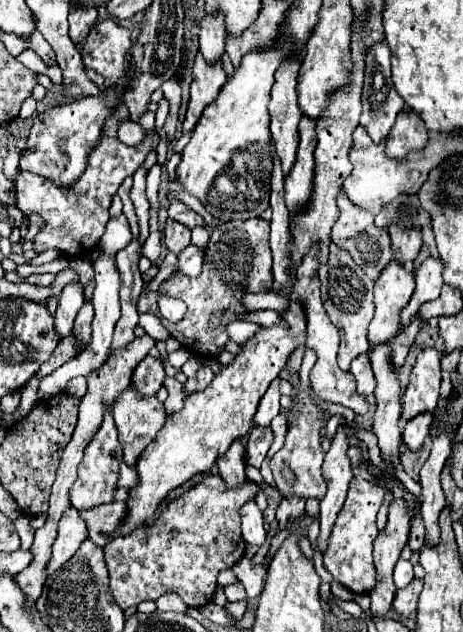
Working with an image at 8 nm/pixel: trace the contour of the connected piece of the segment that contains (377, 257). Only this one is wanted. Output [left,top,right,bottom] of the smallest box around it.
[332,196,394,280]

